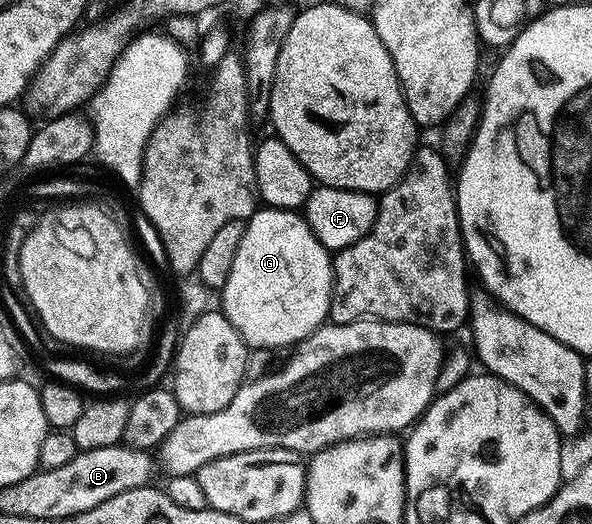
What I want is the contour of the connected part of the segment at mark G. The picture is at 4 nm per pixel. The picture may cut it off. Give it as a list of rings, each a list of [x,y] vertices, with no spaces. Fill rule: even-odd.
[[[271,207],[257,208],[244,226],[244,238],[242,243],[238,243],[236,262],[234,267],[230,267],[230,279],[226,286],[228,322],[242,334],[245,345],[253,350],[280,349],[283,345],[292,344],[295,346],[325,324],[328,308],[332,306],[333,280],[329,250],[316,238],[299,212]]]

